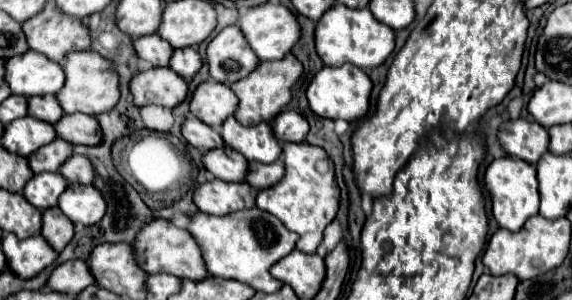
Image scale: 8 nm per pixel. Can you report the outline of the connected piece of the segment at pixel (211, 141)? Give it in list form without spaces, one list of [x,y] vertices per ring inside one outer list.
[[[191,115],[185,117],[181,133],[187,139],[187,143],[197,147],[199,151],[209,151],[209,149],[225,145],[223,137],[219,135],[219,131],[215,131],[213,127],[205,125],[203,121],[199,121],[197,117],[191,117]]]

